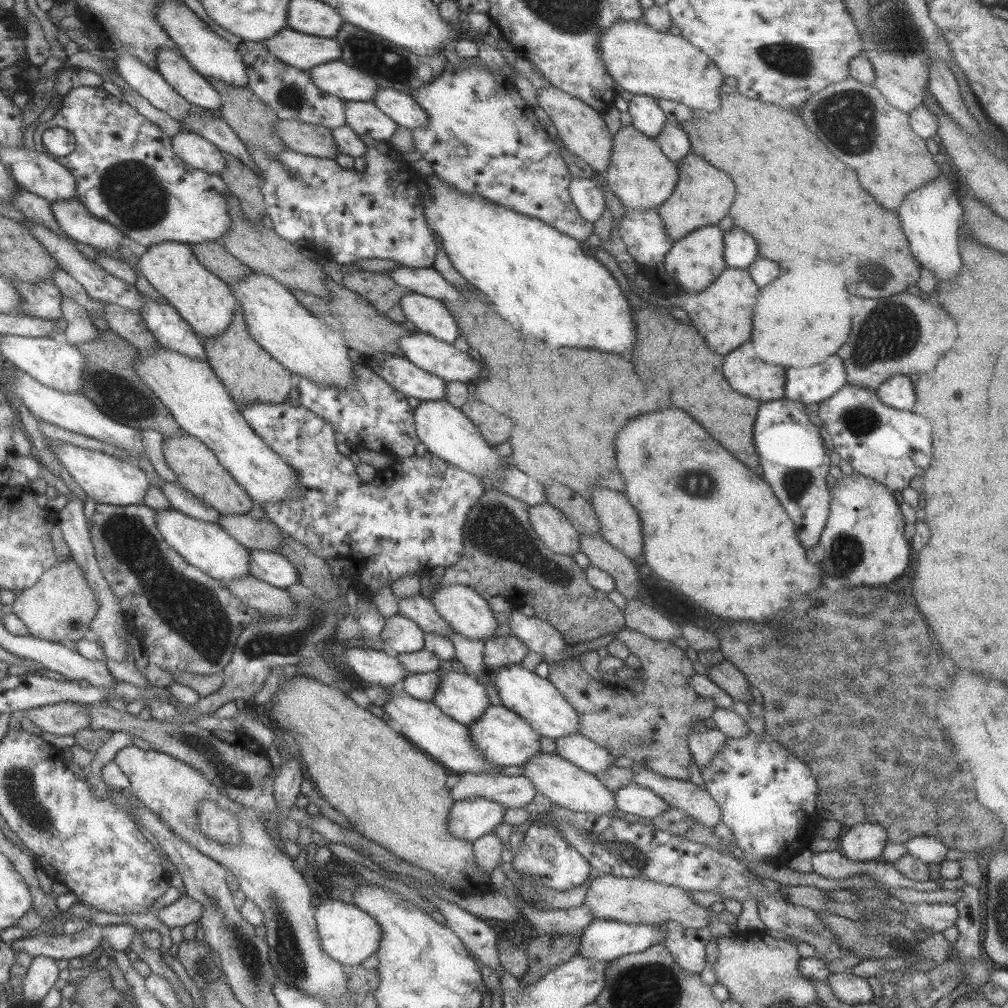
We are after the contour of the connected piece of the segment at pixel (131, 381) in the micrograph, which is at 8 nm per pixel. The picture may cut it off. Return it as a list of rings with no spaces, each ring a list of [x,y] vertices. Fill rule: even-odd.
[[[111,329],[100,330],[94,341],[72,344],[87,358],[80,372],[81,396],[87,396],[103,414],[107,414],[113,422],[139,430],[156,430],[163,437],[172,437],[182,433],[180,426],[160,404],[157,397],[135,374],[132,364],[138,359],[139,350]]]

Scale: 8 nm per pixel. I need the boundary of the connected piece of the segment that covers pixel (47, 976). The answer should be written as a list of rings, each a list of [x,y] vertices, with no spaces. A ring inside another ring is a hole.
[[[37,955],[32,957],[22,978],[22,996],[30,1003],[40,1003],[49,988],[59,985],[54,958]]]

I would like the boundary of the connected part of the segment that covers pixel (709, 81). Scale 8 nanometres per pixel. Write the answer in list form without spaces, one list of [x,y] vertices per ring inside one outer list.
[[[619,19],[599,35],[597,53],[611,82],[626,92],[679,102],[691,110],[719,110],[718,86],[725,77],[715,62],[681,35],[655,30],[644,21]]]

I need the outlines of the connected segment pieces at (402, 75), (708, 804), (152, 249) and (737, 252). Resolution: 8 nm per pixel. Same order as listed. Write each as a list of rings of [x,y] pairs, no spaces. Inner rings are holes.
[[[343,21],[333,38],[335,42],[341,44],[341,54],[339,60],[345,62],[363,73],[369,72],[371,78],[377,82],[377,87],[392,88],[409,96],[410,92],[421,88],[427,82],[433,82],[439,74],[443,74],[447,62],[445,56],[433,54],[433,56],[417,56],[411,52],[405,52],[403,46],[395,46],[395,43],[383,40],[379,35],[367,34],[358,26]]]
[[[637,767],[630,782],[651,790],[669,808],[682,810],[701,826],[712,828],[720,820],[719,806],[704,788],[690,781],[665,778],[652,770]]]
[[[165,241],[152,244],[139,252],[138,256],[136,268],[199,338],[203,340],[225,332],[238,307],[236,298],[224,280],[205,270],[196,261],[188,243]]]
[[[735,226],[723,233],[722,257],[729,268],[746,269],[758,257],[755,239]]]

